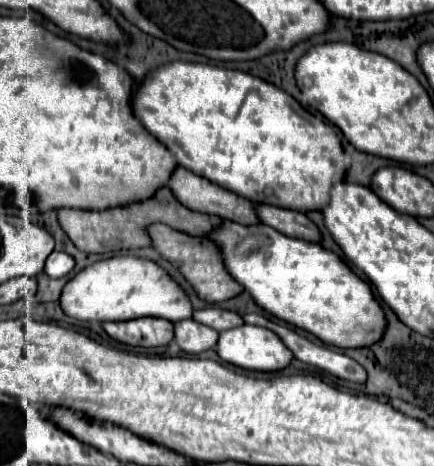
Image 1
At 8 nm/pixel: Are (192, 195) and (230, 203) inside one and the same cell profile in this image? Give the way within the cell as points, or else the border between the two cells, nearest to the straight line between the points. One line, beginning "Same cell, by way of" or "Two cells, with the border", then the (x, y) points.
Same cell, by way of (230, 202)

